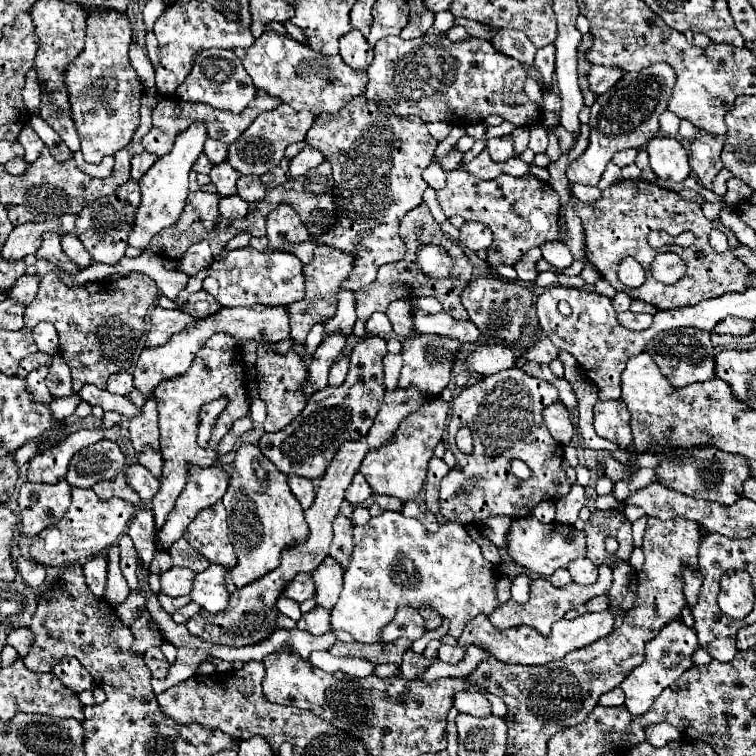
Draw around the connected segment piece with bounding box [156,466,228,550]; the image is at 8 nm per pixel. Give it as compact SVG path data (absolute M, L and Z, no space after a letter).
M220 466L190 468L188 484L178 496L174 510L168 514L166 524L156 530L156 544L168 550L176 540L182 538L194 516L212 504L216 504L228 486L228 474Z

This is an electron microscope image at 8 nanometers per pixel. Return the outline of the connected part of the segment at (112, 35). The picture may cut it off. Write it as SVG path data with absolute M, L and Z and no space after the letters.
M106 10L106 14L90 14L86 26L86 46L70 62L64 82L70 96L70 114L82 140L82 154L86 162L98 164L104 156L116 154L130 144L140 126L140 96L142 86L128 62L128 46L132 30L126 14Z

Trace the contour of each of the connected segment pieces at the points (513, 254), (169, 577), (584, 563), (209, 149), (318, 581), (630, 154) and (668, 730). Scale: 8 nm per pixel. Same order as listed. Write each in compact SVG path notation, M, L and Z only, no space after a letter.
M452 170L446 176L446 186L436 192L440 206L446 218L462 216L464 220L478 220L490 226L494 240L488 248L486 264L492 272L496 272L500 264L514 266L530 248L558 240L558 194L546 182L532 174L522 178L498 176L494 180L480 180L470 172Z
M172 568L164 574L160 574L160 584L162 584L162 594L168 594L172 598L178 596L186 596L192 590L192 580L194 580L194 572L186 570L186 568Z
M588 558L570 562L568 572L576 584L594 584L598 580L598 566Z
M208 138L208 140L206 140L206 146L204 146L204 154L206 154L206 156L210 158L210 162L214 162L214 164L224 162L226 156L228 156L228 144Z
M326 558L314 572L310 572L316 586L316 602L322 608L334 608L342 592L342 568L334 558Z
M628 148L628 150L620 150L620 152L616 152L614 156L612 156L612 162L616 164L616 166L628 166L628 164L632 164L634 162L634 158L636 158L636 152L638 150L634 150L634 148Z
M662 722L662 724L654 724L654 726L646 728L646 738L648 738L648 742L654 744L654 746L664 746L664 744L668 744L668 742L672 742L672 740L682 738L682 734L680 734L674 726Z

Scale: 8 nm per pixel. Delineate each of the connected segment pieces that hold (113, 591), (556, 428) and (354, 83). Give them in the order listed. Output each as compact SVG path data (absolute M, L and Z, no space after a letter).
M112 546L108 550L108 584L106 584L106 592L104 592L104 598L112 604L112 606L118 606L126 594L128 594L128 584L120 572L120 566L118 566L118 546Z
M558 400L550 404L548 408L544 408L542 416L544 416L544 424L548 432L552 434L552 438L560 442L562 446L566 446L572 440L572 422L570 422L570 414L566 406Z
M264 32L250 48L234 48L232 52L242 60L256 88L280 98L280 102L294 110L310 110L316 116L322 112L338 114L354 96L364 94L368 82L366 72L350 68L340 56L320 54L294 38L276 32Z

